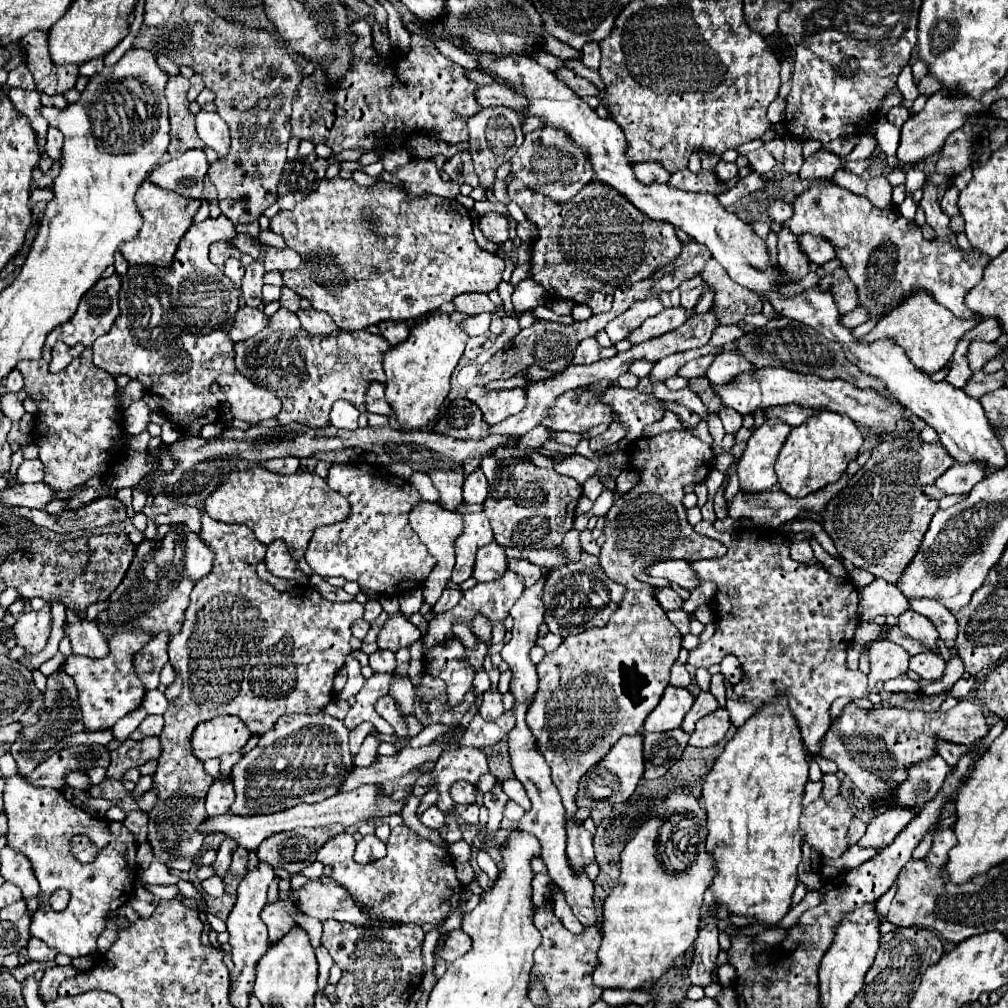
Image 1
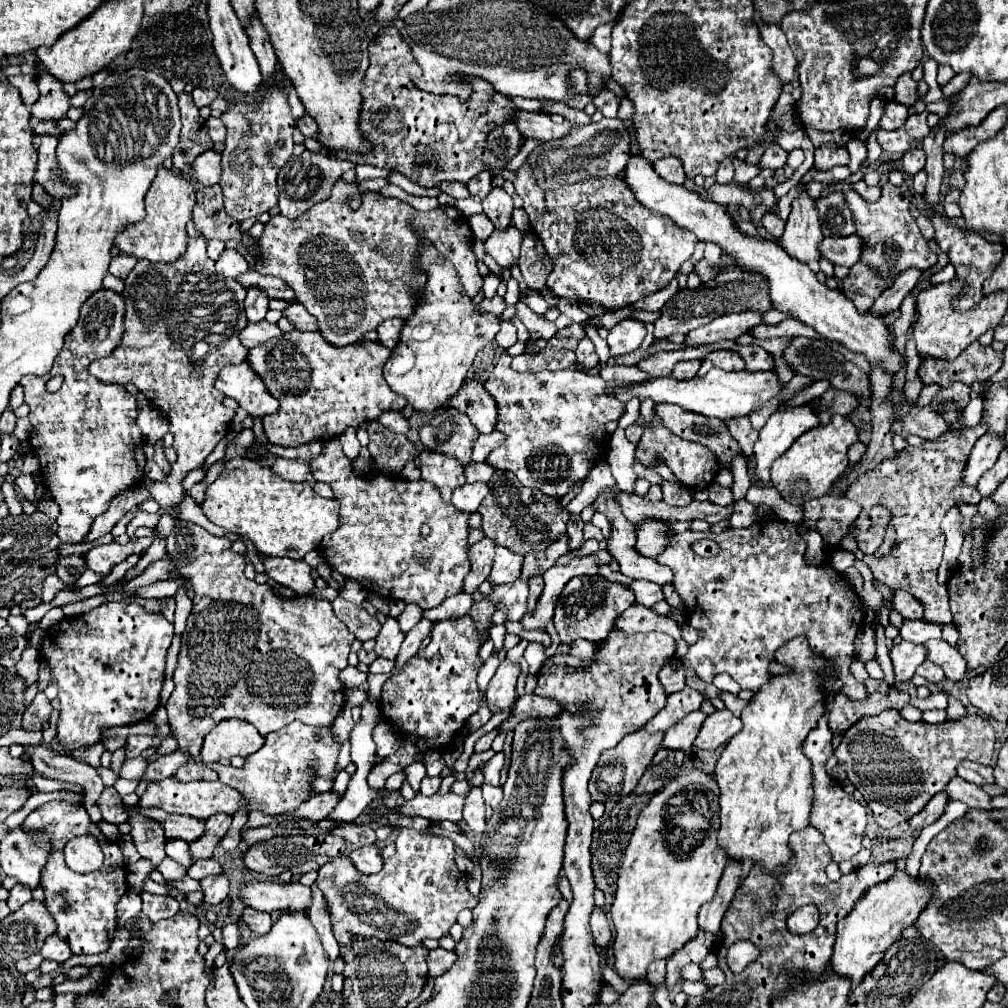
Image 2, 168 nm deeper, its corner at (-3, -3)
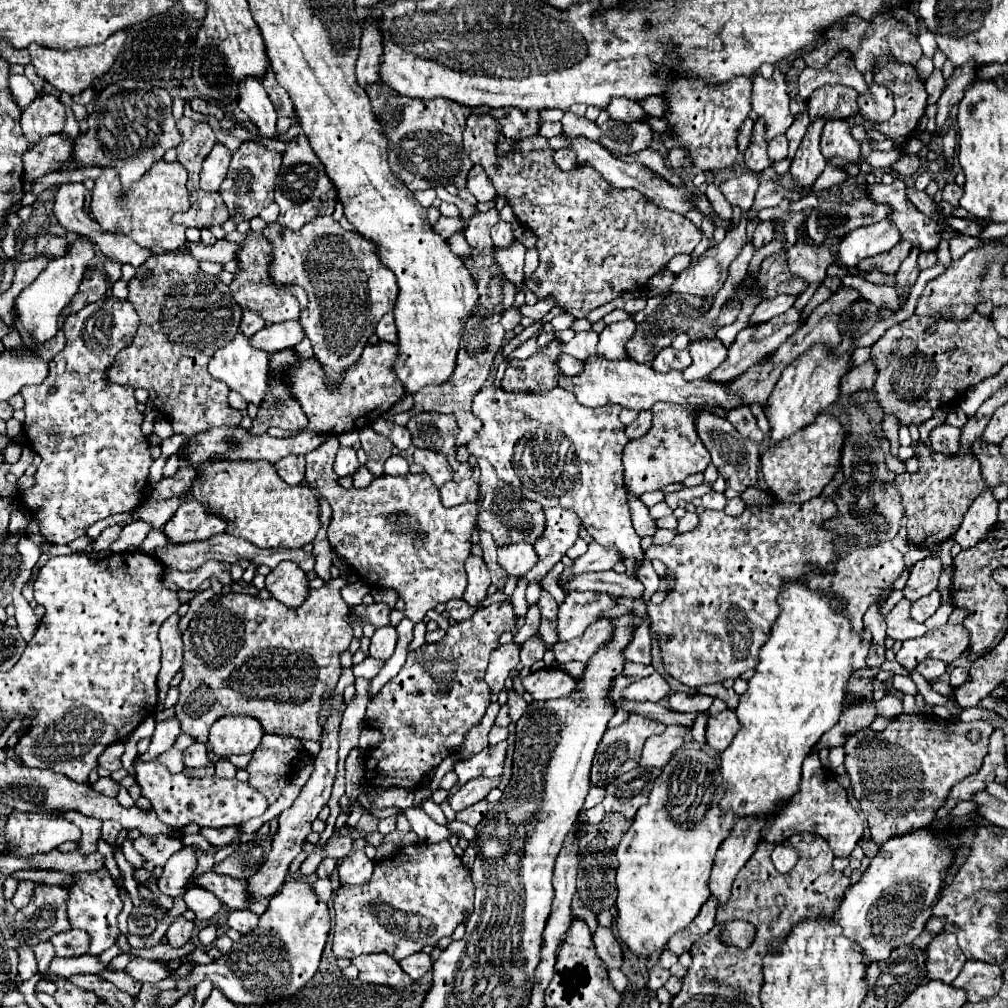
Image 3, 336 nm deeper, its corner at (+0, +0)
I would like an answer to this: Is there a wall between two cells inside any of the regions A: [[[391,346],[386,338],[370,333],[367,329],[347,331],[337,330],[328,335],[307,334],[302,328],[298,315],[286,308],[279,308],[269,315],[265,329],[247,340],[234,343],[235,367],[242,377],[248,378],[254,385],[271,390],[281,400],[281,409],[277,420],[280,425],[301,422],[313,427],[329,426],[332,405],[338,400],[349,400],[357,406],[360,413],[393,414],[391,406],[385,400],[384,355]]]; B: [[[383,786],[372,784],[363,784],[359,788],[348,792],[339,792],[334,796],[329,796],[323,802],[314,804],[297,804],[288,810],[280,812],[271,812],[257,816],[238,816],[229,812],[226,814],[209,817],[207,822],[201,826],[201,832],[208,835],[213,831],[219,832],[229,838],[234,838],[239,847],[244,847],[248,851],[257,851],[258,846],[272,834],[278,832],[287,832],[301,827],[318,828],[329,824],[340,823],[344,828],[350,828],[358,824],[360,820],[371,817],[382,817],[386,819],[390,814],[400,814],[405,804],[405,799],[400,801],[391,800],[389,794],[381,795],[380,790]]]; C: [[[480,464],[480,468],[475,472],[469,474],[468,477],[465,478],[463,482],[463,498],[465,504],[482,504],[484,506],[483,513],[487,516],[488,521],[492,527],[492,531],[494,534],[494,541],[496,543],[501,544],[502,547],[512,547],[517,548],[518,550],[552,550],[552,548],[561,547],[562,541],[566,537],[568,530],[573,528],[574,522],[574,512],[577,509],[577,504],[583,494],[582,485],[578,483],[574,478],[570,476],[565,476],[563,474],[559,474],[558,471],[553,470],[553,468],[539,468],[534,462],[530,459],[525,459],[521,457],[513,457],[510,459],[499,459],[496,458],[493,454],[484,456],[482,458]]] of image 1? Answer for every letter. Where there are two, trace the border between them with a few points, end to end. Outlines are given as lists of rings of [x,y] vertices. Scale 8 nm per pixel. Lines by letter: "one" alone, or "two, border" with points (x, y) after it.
A: two, border (384, 383), (372, 380), (366, 386), (363, 395), (365, 409)
B: one
C: two, border (479, 468), (485, 475), (488, 487), (485, 500), (482, 502)

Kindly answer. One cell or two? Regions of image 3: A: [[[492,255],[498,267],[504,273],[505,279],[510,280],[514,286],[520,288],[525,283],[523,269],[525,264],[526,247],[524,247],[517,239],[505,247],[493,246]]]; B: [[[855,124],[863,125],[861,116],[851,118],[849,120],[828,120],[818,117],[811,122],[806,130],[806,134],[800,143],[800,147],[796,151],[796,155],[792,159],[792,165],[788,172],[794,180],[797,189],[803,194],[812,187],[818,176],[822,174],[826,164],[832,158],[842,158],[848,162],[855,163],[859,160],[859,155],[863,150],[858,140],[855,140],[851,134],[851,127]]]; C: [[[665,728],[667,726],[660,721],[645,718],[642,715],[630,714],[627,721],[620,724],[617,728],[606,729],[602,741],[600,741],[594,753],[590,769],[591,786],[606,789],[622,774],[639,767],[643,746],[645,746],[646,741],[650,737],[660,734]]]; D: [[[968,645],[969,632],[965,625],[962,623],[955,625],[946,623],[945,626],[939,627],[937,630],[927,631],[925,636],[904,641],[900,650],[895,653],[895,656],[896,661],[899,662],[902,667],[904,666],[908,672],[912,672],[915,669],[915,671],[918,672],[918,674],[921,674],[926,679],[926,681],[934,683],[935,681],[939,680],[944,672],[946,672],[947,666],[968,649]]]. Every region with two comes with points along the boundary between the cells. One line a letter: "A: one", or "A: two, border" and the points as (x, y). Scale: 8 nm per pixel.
A: one
B: two, border (825, 121), (818, 144), (823, 157), (827, 161)
C: one
D: two, border (948, 664), (942, 659), (927, 657), (920, 661), (915, 668)

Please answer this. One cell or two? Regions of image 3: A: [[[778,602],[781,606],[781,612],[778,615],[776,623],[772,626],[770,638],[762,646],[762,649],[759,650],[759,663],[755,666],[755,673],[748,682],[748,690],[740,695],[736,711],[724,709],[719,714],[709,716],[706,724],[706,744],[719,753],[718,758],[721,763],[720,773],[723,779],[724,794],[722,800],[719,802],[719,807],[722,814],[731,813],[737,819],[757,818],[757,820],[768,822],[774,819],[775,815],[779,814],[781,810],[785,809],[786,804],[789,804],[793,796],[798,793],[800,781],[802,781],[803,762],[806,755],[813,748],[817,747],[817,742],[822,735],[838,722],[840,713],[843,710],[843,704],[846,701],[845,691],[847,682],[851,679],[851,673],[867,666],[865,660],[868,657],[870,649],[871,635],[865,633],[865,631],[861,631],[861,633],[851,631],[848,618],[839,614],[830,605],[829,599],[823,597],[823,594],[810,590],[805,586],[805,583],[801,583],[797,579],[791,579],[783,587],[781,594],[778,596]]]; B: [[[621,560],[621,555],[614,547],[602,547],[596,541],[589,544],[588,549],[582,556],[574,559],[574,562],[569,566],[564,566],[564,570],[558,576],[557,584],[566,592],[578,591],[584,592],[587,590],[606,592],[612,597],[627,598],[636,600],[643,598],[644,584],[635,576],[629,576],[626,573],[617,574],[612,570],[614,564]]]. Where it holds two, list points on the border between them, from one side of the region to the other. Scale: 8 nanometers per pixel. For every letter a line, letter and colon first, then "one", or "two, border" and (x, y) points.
A: two, border (735, 711), (739, 721), (739, 728), (729, 743), (719, 753)
B: two, border (611, 570), (575, 574), (564, 584), (563, 589)

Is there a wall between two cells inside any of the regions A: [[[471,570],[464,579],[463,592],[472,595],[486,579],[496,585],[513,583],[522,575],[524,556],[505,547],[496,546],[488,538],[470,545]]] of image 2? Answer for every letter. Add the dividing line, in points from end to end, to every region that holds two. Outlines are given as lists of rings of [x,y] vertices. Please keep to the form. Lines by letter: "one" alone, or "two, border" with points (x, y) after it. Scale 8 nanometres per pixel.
A: two, border (496, 546), (492, 562), (489, 578)

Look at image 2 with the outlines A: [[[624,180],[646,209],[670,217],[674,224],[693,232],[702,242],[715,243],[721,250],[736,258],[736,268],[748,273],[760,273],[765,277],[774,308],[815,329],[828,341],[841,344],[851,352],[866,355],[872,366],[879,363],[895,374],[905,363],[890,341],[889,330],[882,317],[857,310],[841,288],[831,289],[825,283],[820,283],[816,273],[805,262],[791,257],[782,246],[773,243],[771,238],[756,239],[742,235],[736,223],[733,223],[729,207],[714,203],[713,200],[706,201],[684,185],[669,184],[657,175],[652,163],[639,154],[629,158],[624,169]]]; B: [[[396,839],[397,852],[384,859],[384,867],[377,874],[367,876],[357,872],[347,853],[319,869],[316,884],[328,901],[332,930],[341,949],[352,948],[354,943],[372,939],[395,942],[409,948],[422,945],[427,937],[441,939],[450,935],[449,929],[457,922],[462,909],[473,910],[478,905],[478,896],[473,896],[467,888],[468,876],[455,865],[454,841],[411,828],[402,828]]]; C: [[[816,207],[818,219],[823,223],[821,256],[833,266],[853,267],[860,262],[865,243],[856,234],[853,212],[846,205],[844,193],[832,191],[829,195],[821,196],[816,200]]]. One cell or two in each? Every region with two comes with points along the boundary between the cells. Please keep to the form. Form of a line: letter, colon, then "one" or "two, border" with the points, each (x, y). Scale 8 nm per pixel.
A: one
B: one
C: two, border (855, 234), (839, 236), (824, 237)

